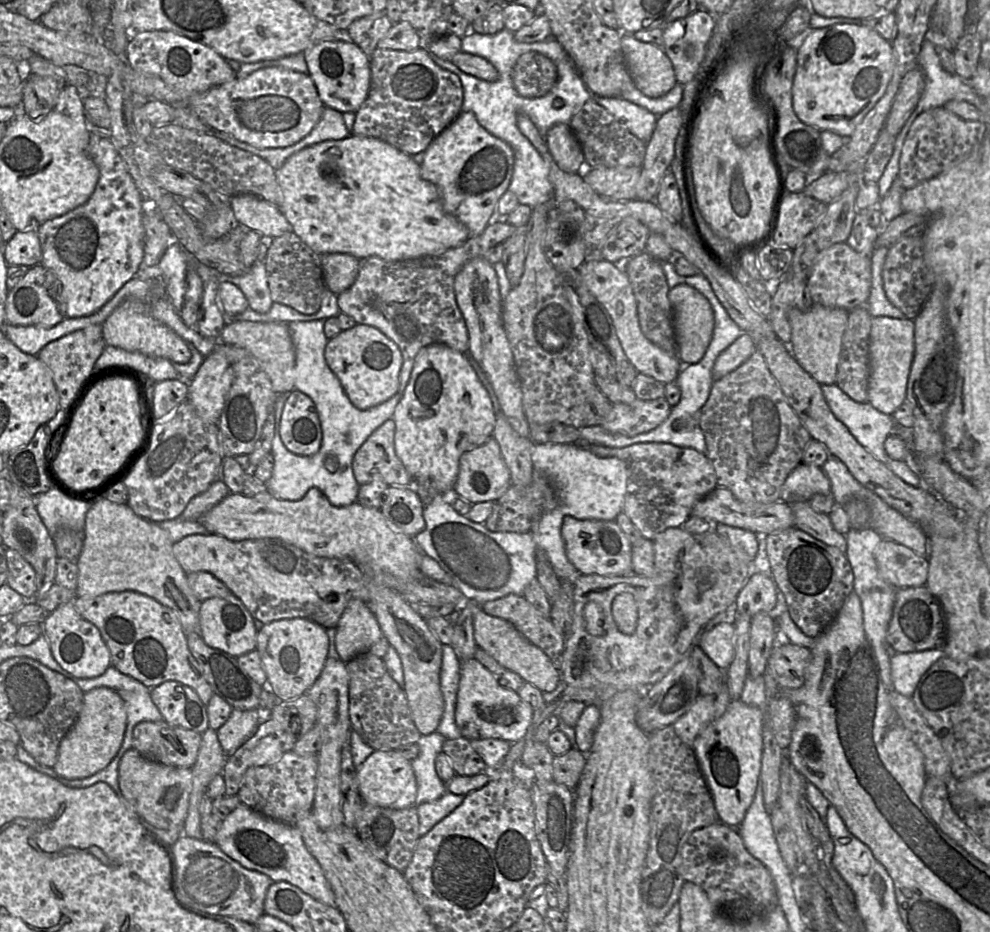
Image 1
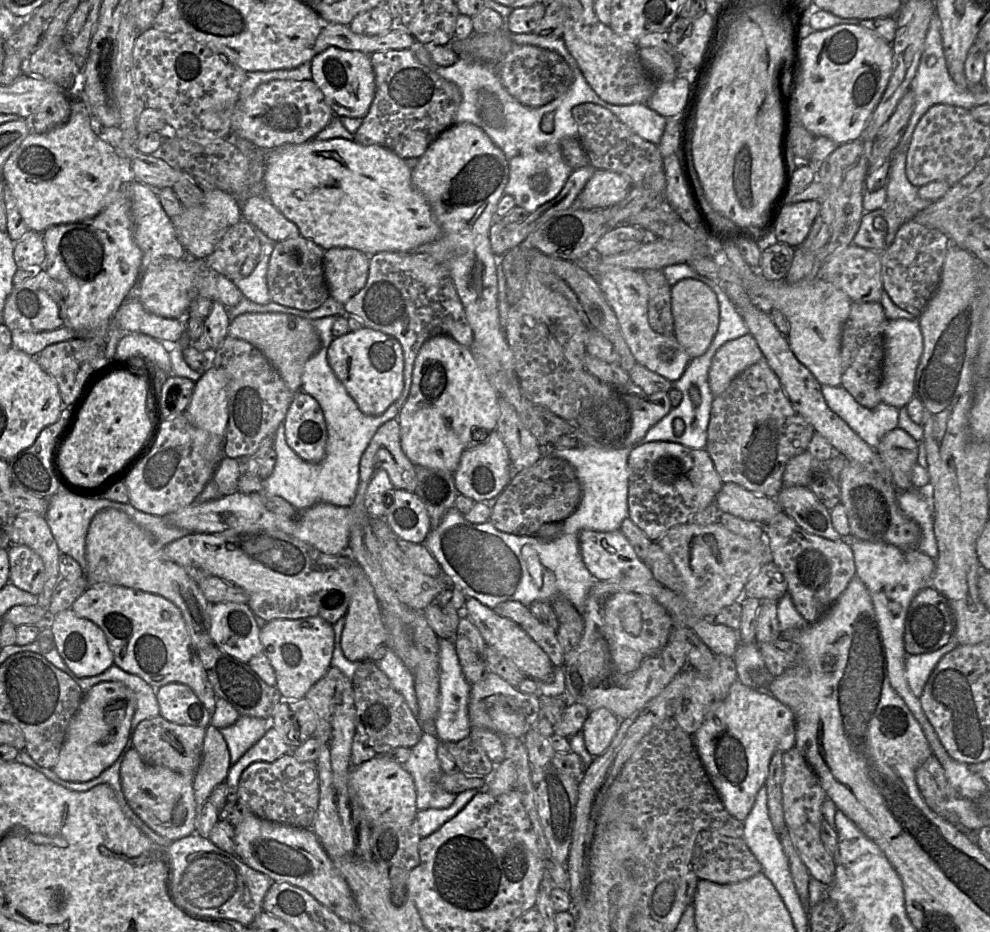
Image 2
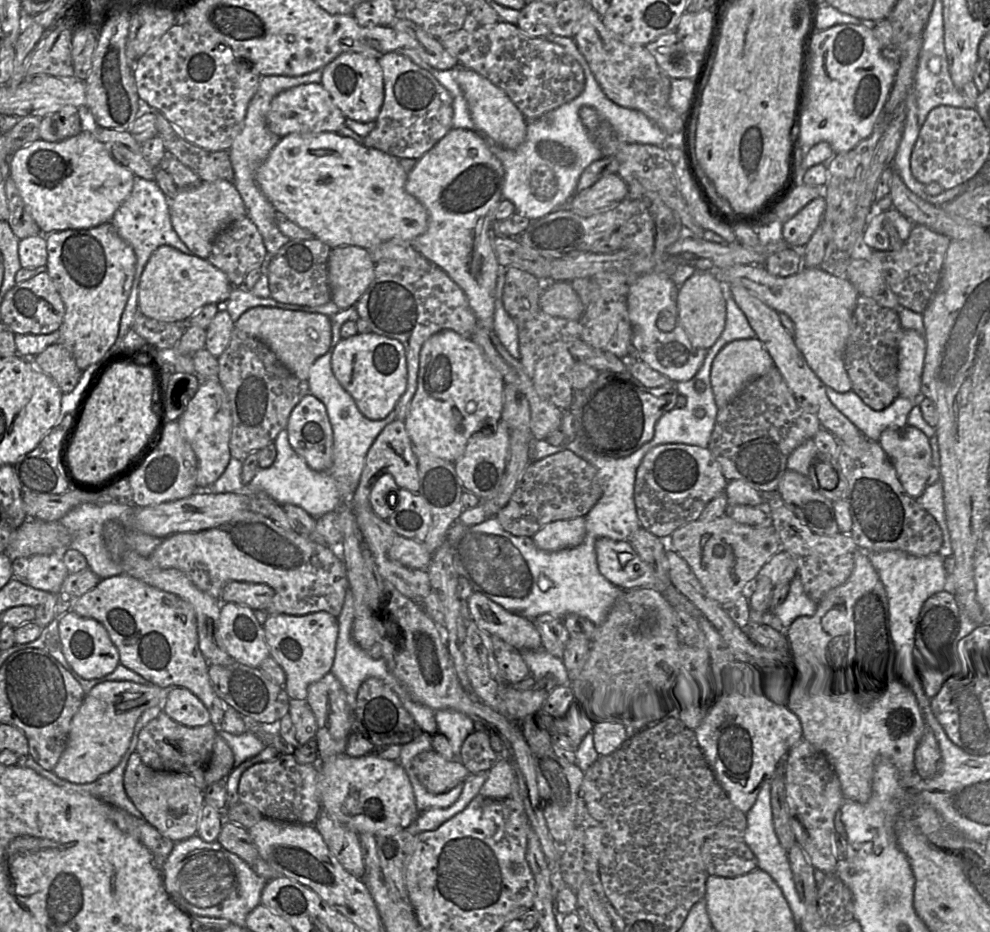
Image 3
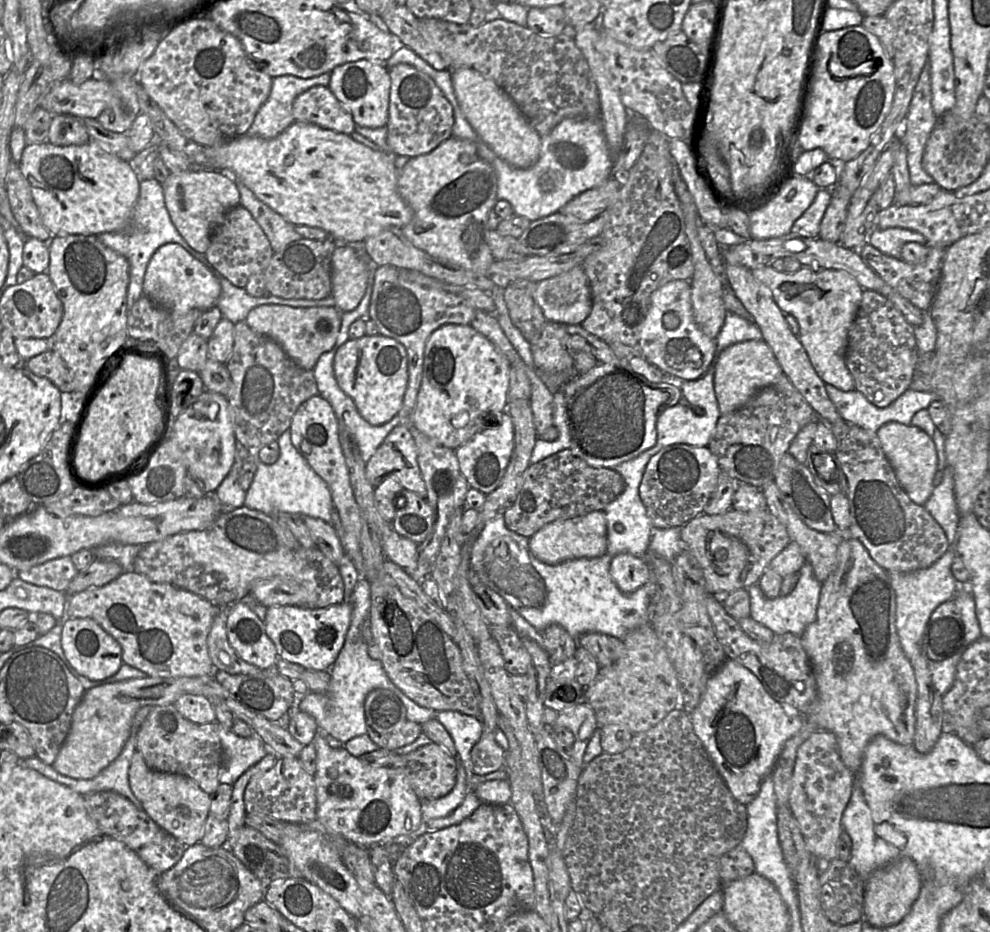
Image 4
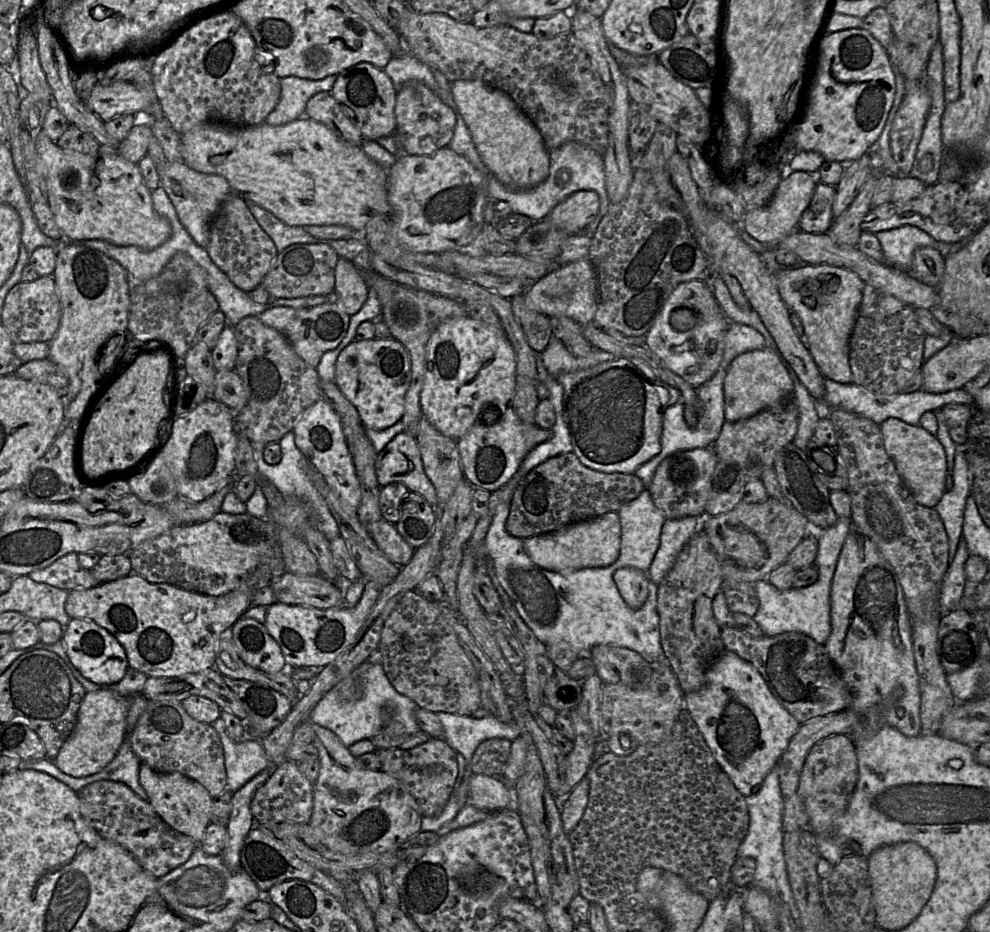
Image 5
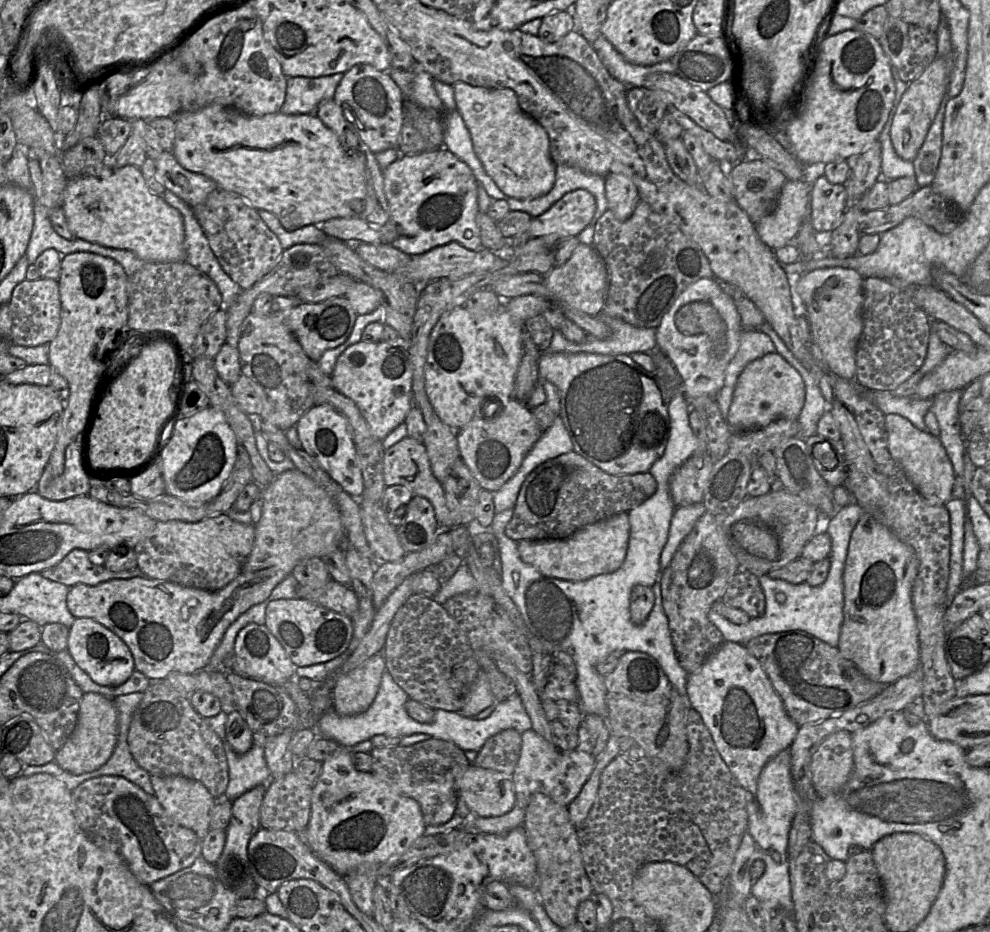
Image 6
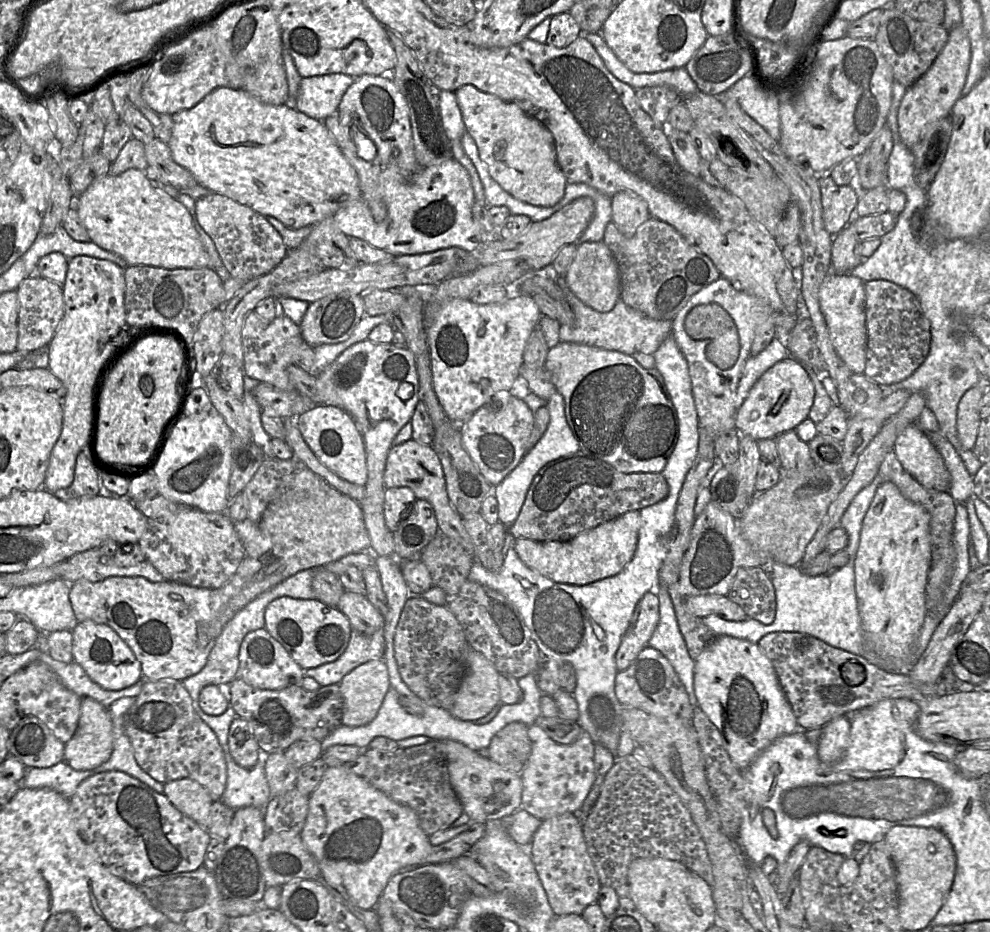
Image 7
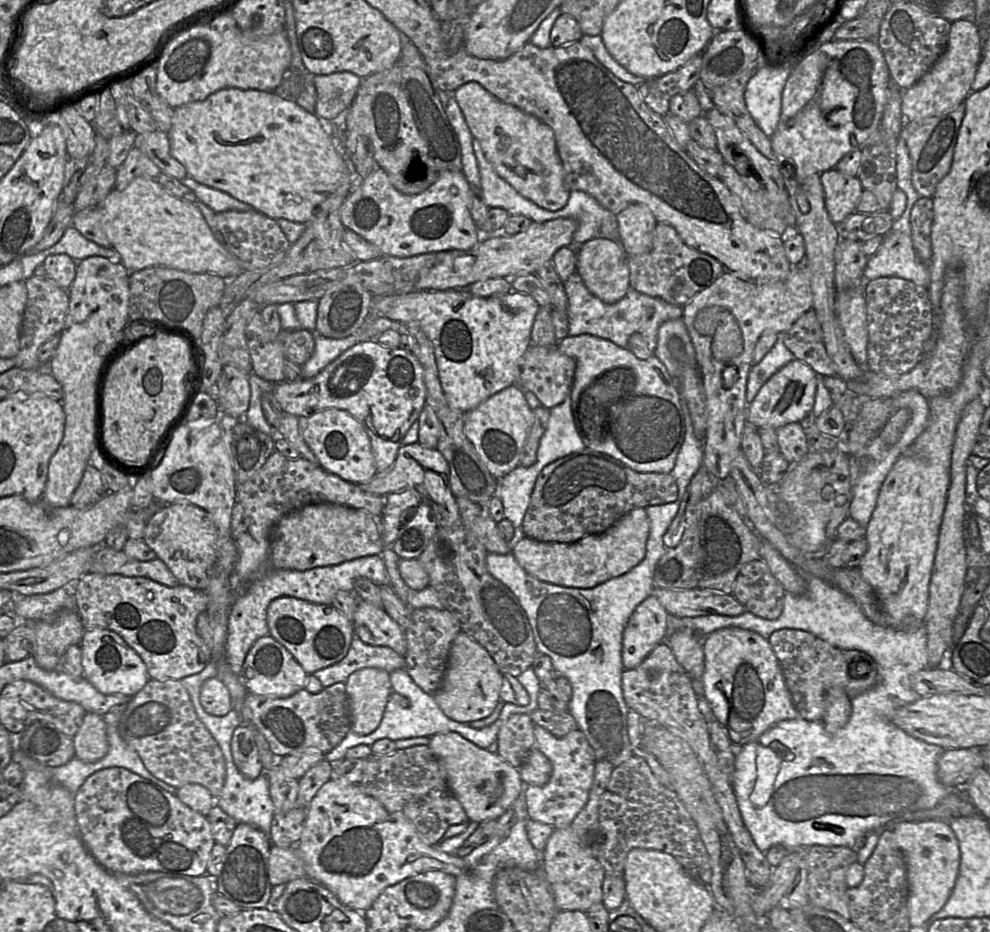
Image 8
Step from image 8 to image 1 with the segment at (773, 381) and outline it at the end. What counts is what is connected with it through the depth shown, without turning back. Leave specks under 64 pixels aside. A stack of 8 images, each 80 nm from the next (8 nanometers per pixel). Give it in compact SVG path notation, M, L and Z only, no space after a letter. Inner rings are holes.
M742 334L717 357L713 366L713 382L742 365L755 351L757 345L749 334Z

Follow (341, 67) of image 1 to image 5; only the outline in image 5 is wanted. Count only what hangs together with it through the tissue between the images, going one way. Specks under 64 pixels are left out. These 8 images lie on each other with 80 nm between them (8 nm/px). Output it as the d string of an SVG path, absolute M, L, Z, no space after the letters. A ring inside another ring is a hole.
M368 62L351 66L337 75L331 94L359 128L364 139L375 141L394 134L397 127L395 115L397 89L383 69Z

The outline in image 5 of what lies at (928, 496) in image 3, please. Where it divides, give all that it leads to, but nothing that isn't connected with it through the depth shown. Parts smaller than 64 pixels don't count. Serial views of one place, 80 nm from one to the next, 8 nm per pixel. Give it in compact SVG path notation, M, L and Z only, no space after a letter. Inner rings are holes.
M957 449L953 463L953 487L946 490L940 501L934 506L939 514L949 544L949 565L955 558L959 540L962 534L964 509L971 493L973 475L970 473L965 450Z

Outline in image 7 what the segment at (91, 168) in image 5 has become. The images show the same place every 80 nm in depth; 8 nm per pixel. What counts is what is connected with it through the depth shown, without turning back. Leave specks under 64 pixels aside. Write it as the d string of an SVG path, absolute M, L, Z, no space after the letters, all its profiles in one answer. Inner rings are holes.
M128 169L119 175L107 174L94 180L74 199L74 207L90 240L124 258L128 266L150 265L166 269L209 267L209 256L188 209L177 199L155 188L142 170Z

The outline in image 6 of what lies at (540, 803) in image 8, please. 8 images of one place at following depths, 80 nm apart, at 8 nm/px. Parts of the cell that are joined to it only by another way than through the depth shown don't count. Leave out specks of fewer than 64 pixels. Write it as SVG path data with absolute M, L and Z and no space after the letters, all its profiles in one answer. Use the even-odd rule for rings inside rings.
M582 724L578 727L578 745L574 750L562 751L552 741L547 741L534 730L529 729L522 733L522 748L517 766L512 773L512 780L516 794L516 805L525 809L530 798L535 793L543 793L561 806L568 805L579 795L584 784L595 768L595 757L592 754L592 745L587 728Z

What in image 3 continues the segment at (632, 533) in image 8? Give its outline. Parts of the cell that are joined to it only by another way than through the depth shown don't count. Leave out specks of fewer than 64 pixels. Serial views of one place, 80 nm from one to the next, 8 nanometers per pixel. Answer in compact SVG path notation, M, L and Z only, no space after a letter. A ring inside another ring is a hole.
M585 516L547 523L533 536L541 550L557 552L580 545L586 537Z

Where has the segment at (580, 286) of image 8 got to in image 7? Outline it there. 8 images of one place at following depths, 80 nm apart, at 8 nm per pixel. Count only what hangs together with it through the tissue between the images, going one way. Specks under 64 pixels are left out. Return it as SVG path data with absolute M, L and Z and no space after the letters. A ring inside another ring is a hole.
M558 278L557 283L563 290L574 314L574 323L572 325L562 325L560 327L560 342L585 344L606 350L619 351L627 355L633 355L638 352L654 354L664 339L671 334L671 320L654 320L648 318L626 305L620 299L612 310L598 312L577 298L562 278Z

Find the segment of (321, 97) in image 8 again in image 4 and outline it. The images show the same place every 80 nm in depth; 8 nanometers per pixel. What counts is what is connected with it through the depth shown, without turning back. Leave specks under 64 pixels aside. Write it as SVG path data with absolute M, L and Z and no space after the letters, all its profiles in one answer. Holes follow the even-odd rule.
M330 73L311 78L283 75L273 78L270 95L257 112L246 134L273 139L295 122L293 103L297 96L317 85L328 87Z

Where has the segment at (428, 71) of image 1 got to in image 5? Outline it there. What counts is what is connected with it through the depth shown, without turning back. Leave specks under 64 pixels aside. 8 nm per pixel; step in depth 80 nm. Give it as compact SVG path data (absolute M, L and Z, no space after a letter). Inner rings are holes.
M410 81L397 91L395 106L397 127L394 132L398 146L407 155L430 155L448 147L454 133L456 117L444 101L420 81Z

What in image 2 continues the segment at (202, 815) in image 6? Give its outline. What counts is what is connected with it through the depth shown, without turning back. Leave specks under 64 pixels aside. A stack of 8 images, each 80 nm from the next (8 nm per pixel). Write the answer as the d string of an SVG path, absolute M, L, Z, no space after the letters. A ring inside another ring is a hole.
M132 747L121 763L120 783L130 808L157 835L173 842L196 833L193 777L150 765Z

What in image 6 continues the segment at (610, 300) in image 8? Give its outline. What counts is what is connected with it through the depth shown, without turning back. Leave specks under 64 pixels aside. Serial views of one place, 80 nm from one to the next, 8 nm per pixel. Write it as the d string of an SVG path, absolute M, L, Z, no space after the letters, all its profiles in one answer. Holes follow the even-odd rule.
M579 244L571 258L561 266L554 266L543 275L548 288L567 305L590 316L602 313L608 290L605 264L592 245Z

